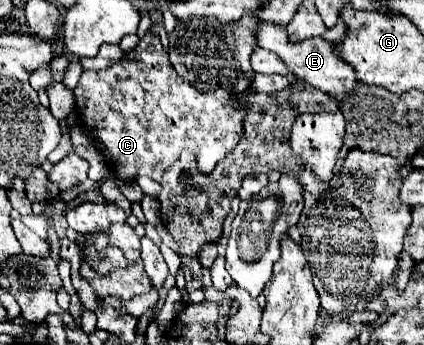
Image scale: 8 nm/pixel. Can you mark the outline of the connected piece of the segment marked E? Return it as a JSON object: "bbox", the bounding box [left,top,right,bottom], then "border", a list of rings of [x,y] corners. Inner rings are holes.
{"bbox":[257,22,359,102],"border":[[[259,22],[257,42],[259,42],[261,48],[275,52],[299,80],[303,80],[303,82],[315,86],[317,90],[333,96],[337,102],[343,102],[343,98],[347,94],[351,94],[351,90],[355,90],[355,86],[359,84],[357,78],[355,78],[355,68],[351,68],[351,64],[343,62],[335,54],[335,44],[333,42],[327,42],[323,38],[307,38],[303,42],[291,44],[289,38],[287,38],[287,30],[281,28],[281,26],[273,26],[269,22]]]}

